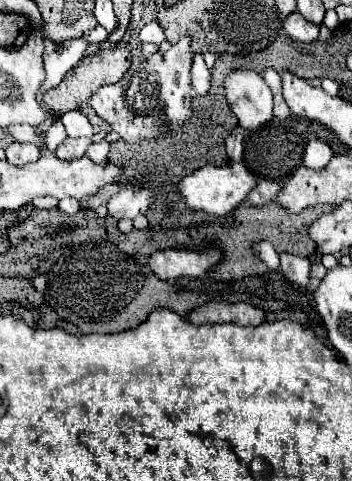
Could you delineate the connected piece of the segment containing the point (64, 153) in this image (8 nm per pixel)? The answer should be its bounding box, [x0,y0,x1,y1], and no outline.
[55,139,89,161]

